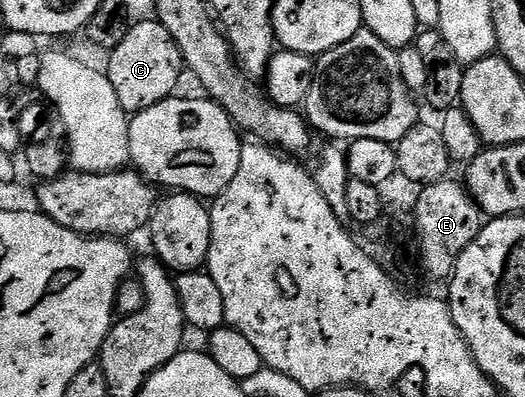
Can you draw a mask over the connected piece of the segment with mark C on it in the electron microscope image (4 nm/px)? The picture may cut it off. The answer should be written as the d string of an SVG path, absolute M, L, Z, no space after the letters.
M150 18L138 24L136 21L130 27L127 38L112 48L108 56L107 75L111 86L115 86L115 94L119 94L119 106L125 113L145 111L178 91L176 88L183 73L183 57L175 38L160 20Z

